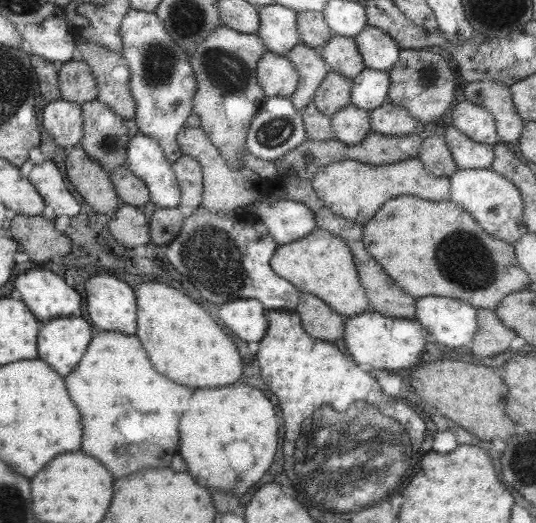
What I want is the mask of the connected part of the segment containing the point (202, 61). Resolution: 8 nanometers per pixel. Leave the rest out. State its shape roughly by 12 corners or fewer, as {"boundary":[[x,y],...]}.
{"boundary":[[221,25],[189,53],[191,112],[233,169],[265,45]]}

